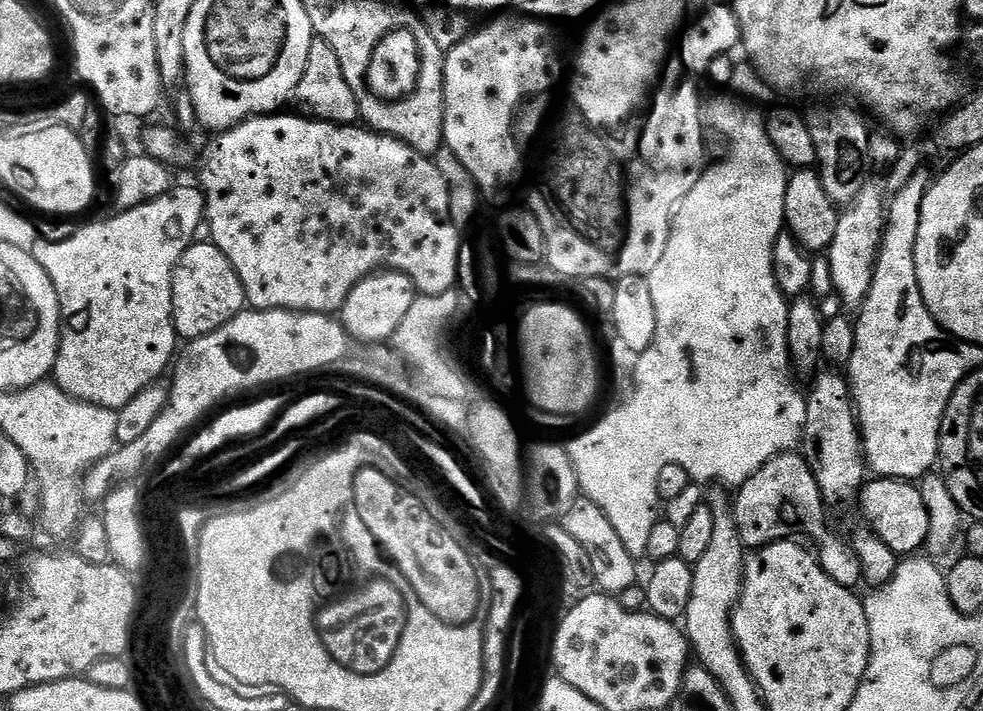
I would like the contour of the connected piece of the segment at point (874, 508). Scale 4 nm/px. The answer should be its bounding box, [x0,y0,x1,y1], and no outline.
[858,478,930,554]

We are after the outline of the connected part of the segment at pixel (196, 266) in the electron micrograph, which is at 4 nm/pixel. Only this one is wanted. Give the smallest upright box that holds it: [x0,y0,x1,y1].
[172,242,246,341]

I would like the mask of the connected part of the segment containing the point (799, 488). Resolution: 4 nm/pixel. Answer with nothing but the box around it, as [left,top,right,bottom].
[731,451,862,589]

